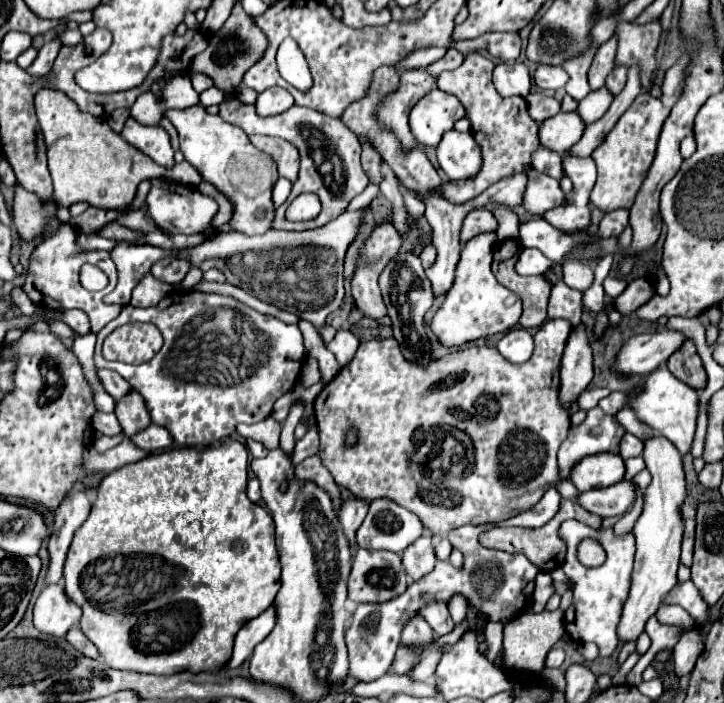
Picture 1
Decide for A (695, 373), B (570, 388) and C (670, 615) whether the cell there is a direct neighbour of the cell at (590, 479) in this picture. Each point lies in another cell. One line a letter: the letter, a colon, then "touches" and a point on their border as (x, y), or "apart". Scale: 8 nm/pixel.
A: apart
B: apart
C: apart

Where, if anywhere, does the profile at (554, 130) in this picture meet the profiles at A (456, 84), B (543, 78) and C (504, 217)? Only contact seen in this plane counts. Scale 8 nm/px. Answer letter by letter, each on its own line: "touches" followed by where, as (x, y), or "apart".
A: touches (536, 135)
B: apart
C: apart

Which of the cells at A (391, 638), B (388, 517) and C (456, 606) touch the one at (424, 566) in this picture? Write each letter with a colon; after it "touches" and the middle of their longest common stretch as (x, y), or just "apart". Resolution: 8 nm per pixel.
A: touches (425, 576)
B: touches (413, 542)
C: apart

